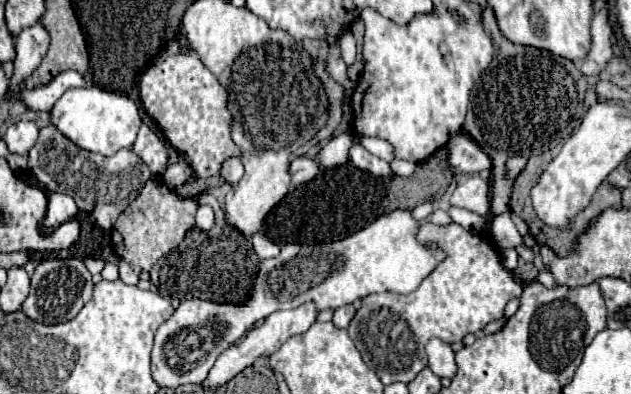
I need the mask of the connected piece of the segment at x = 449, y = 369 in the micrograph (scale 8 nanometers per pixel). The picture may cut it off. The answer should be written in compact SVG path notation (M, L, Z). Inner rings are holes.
M432 338L426 344L426 354L428 354L428 366L436 376L446 376L452 378L456 374L456 362L454 362L454 352L450 344L442 342L440 338Z

